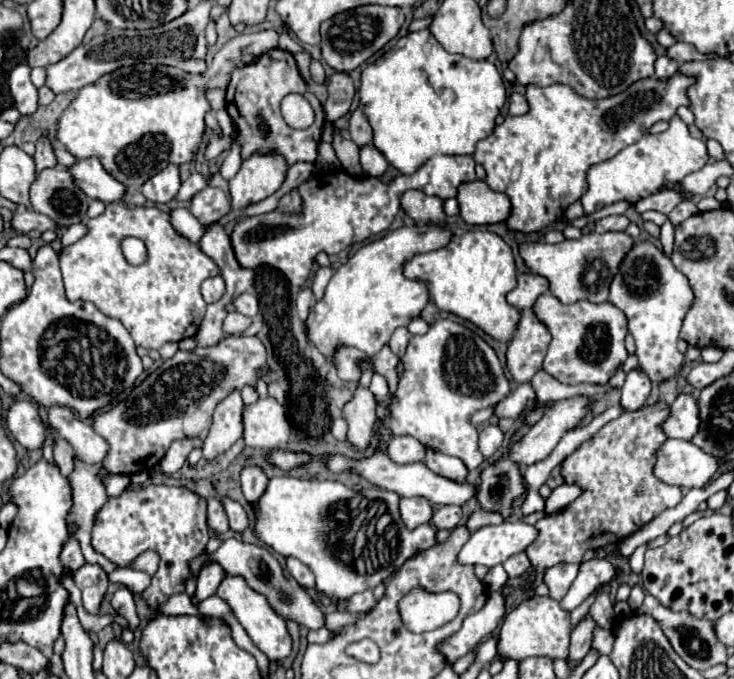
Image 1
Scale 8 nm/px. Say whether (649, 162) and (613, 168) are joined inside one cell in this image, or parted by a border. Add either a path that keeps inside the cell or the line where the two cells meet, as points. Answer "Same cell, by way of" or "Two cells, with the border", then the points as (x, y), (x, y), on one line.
Same cell, by way of (640, 168)

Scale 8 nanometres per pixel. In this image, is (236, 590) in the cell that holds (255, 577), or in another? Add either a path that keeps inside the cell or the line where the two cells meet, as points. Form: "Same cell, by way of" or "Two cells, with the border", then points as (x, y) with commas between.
Two cells, with the border (226, 575), (240, 576), (240, 579), (243, 579), (244, 583), (247, 583), (247, 586), (252, 591), (263, 595), (264, 599), (267, 599), (268, 602)

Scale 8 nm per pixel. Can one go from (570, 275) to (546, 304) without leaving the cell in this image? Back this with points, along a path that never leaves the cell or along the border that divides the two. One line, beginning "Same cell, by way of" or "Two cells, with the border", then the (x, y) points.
Two cells, with the border (549, 291), (557, 300), (560, 300), (560, 303), (566, 305), (574, 304), (579, 300), (589, 300), (589, 302), (595, 304), (602, 304), (608, 301)

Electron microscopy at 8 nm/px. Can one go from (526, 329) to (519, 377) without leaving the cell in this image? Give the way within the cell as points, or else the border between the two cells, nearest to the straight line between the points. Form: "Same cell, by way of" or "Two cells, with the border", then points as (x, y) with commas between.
Same cell, by way of (516, 372)

